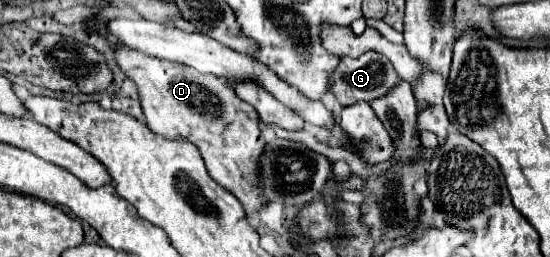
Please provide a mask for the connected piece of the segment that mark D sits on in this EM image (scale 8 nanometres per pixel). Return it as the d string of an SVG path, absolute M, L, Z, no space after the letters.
M89 16L85 26L111 42L117 66L137 86L147 126L155 134L163 134L167 138L183 136L195 142L209 176L227 188L243 204L245 212L259 210L263 206L263 196L259 196L259 188L255 186L255 176L251 176L251 172L255 172L255 156L263 150L265 140L259 132L259 116L255 108L235 94L233 84L217 76L203 76L185 64L131 50L125 44L119 44L119 40L109 34L107 22L101 22L97 16Z

